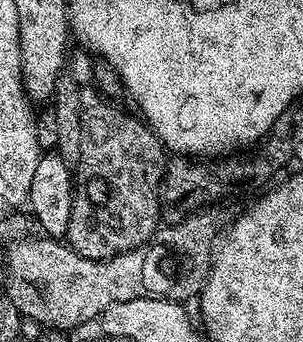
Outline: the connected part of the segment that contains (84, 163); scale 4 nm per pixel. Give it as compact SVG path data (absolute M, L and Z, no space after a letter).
M96 88L81 89L82 155L75 166L71 219L64 236L69 248L96 261L146 245L157 232L167 172L167 150L148 124L101 100Z

